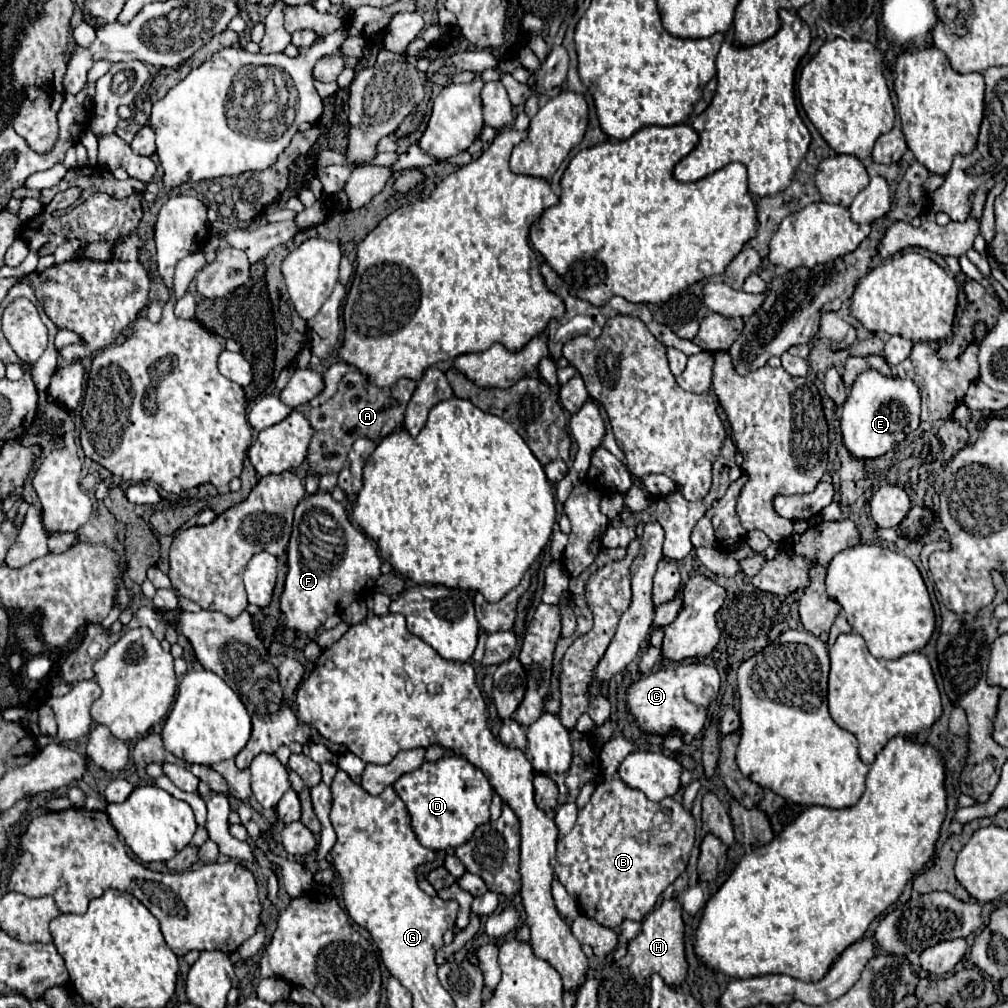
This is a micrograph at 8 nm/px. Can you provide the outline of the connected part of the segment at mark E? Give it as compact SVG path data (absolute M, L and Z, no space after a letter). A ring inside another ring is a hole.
M874 369L862 373L840 413L842 443L854 459L878 459L910 435L920 423L920 391L910 379L884 377Z

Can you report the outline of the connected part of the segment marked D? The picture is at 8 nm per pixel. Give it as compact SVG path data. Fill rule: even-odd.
M442 757L436 763L424 763L420 769L402 775L394 783L396 793L408 807L412 827L420 843L428 849L456 849L466 843L474 829L490 821L490 799L492 787L486 775L464 757Z

